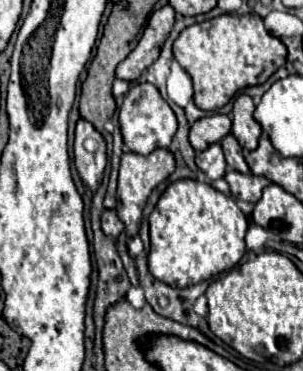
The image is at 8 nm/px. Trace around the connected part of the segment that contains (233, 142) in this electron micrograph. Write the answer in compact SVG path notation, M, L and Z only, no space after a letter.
M231 133L227 137L223 137L221 147L223 147L223 153L225 153L225 159L227 159L227 165L229 167L233 167L235 171L239 171L243 175L251 173L249 167L247 167L247 163L245 163L245 159L243 159L243 153L241 153L239 143L237 143L237 139Z

